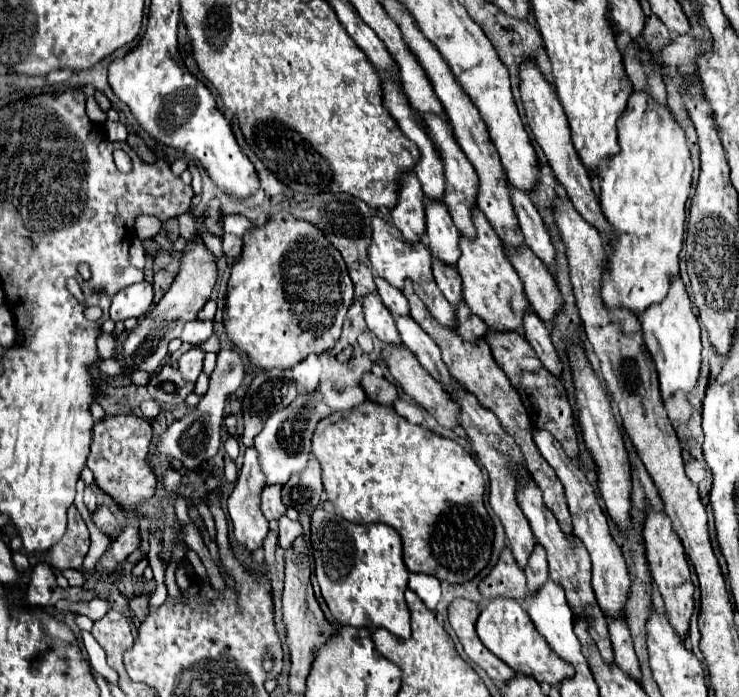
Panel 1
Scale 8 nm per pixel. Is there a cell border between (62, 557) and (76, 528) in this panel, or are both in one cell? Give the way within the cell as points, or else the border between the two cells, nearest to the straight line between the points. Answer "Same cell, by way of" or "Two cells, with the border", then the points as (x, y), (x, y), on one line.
Same cell, by way of (71, 545)

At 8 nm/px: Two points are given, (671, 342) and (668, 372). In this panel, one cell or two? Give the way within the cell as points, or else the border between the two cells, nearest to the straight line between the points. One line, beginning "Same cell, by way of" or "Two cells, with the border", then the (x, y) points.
Same cell, by way of (671, 357)

